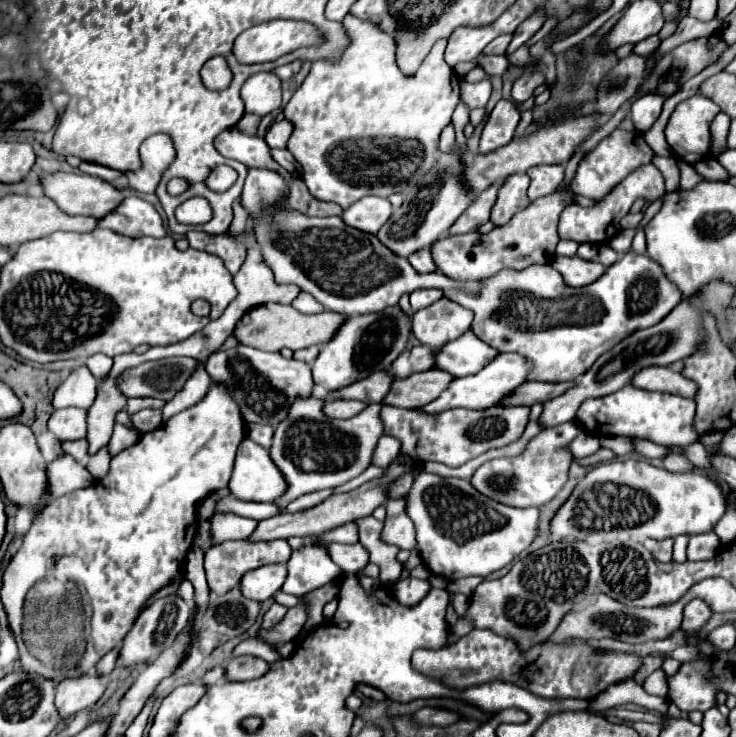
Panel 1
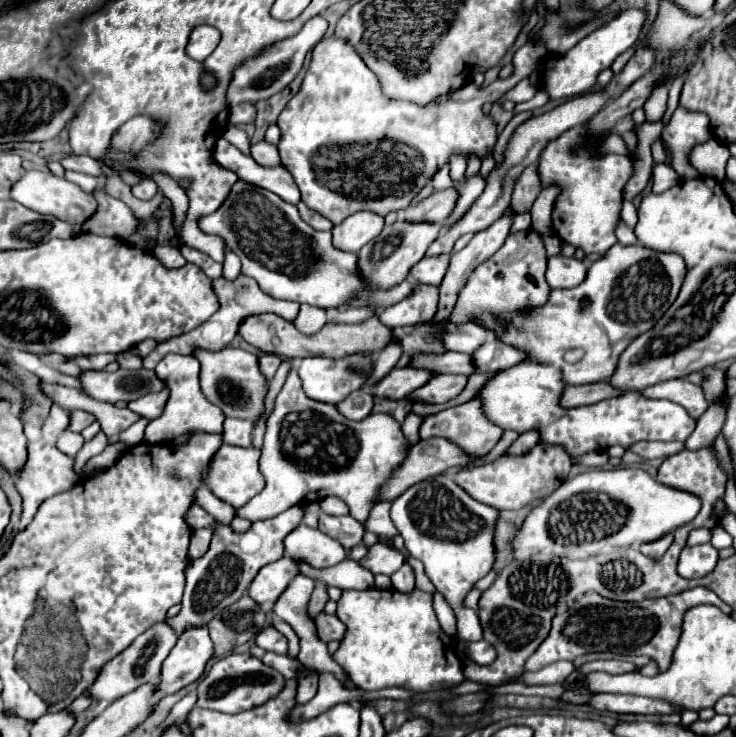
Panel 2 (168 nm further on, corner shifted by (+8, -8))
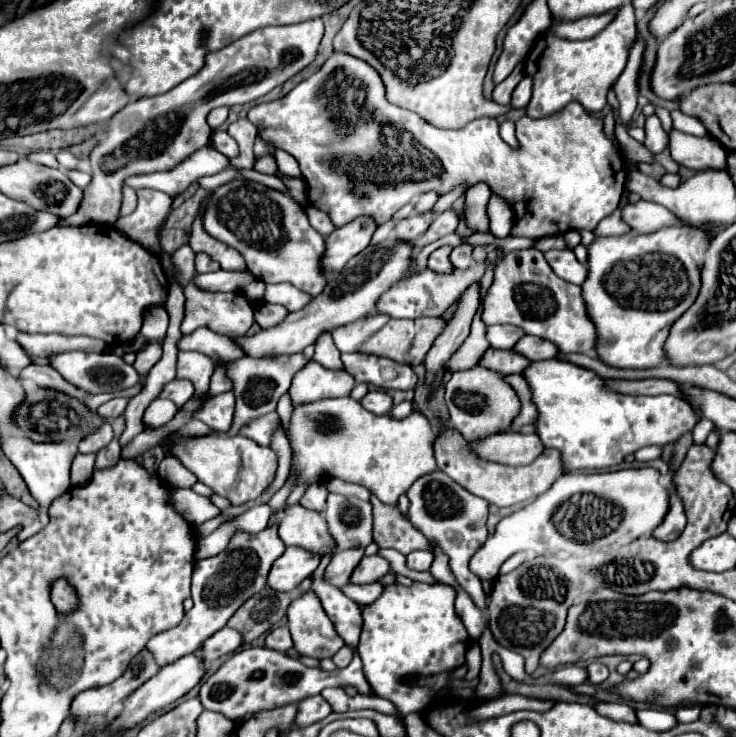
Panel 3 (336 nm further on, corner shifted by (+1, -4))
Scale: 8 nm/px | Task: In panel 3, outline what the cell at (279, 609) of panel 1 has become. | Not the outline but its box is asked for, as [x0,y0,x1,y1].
[266,625,294,651]

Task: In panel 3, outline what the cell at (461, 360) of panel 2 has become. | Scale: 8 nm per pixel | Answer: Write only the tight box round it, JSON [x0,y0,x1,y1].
[478,349,528,375]

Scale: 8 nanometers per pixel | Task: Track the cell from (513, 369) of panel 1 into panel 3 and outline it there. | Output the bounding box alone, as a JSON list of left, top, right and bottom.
[522,361,700,473]

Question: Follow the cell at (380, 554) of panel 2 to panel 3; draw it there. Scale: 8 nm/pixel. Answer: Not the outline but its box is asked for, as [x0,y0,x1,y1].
[350,555,390,583]

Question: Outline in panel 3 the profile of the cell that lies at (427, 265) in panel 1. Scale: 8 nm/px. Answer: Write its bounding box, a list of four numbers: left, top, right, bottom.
[450,245,472,269]

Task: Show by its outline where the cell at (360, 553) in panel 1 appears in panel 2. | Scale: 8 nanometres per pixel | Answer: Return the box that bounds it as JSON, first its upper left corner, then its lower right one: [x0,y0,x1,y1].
[283,525,345,569]

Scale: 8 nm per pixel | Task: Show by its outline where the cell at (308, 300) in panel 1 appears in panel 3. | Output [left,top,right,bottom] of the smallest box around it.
[312,331,342,369]

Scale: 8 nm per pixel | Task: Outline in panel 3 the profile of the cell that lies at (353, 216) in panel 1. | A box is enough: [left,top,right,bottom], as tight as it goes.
[322,217,376,273]

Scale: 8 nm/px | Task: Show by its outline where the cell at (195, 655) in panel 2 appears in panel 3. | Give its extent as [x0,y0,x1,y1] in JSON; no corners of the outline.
[198,627,242,663]

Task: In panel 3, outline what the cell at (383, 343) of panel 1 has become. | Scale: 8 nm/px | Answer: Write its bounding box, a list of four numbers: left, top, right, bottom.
[290,361,354,403]

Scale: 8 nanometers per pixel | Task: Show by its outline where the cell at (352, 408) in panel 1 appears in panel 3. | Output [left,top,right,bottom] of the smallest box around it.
[360,391,392,415]

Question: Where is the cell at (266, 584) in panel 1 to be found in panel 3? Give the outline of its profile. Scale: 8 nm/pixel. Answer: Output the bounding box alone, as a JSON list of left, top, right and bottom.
[268,547,320,593]

